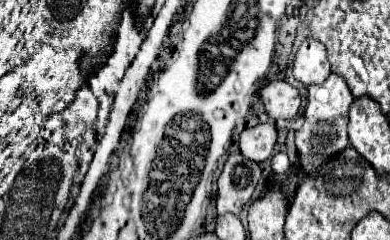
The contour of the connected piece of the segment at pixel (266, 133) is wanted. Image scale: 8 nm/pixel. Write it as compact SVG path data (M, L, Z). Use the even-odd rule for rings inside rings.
M267 121L267 123L255 125L255 127L247 127L239 137L241 153L247 159L253 159L257 163L267 161L271 157L275 143L277 143L275 121Z

